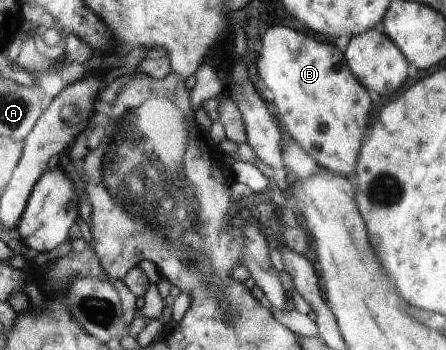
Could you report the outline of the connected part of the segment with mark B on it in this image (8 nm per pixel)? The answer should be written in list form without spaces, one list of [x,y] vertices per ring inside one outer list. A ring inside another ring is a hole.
[[[271,27],[261,39],[257,73],[273,95],[285,131],[328,172],[354,178],[357,155],[367,131],[371,99],[349,71],[343,53],[289,27]]]

